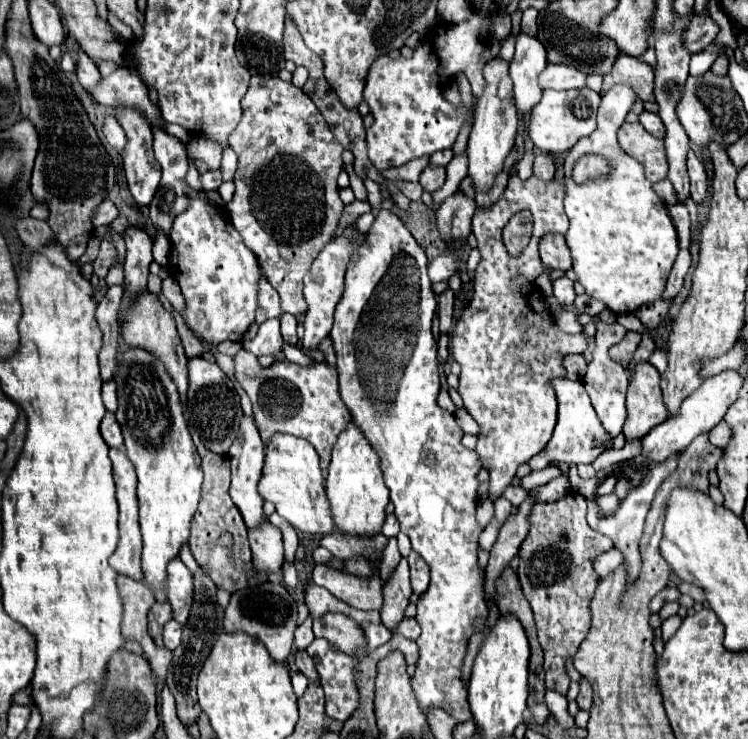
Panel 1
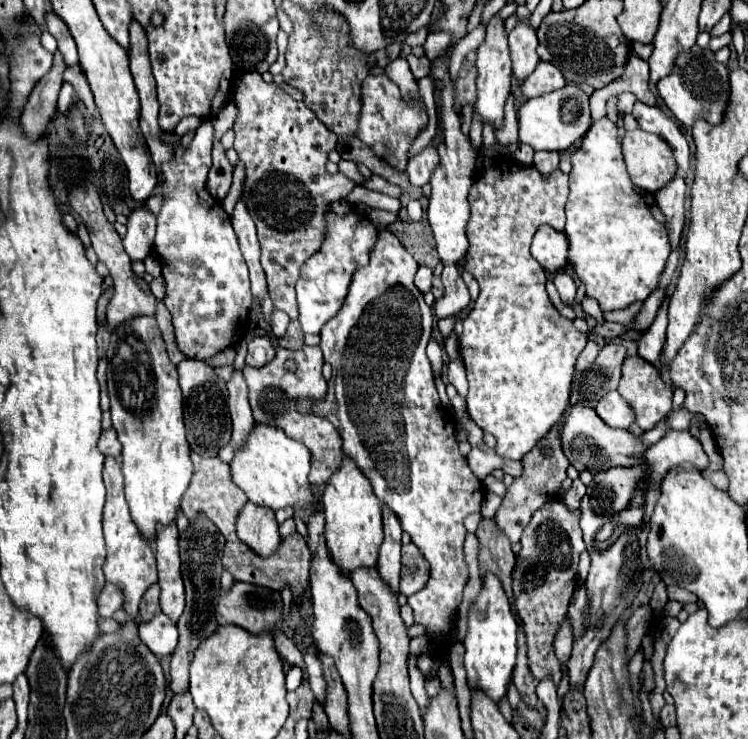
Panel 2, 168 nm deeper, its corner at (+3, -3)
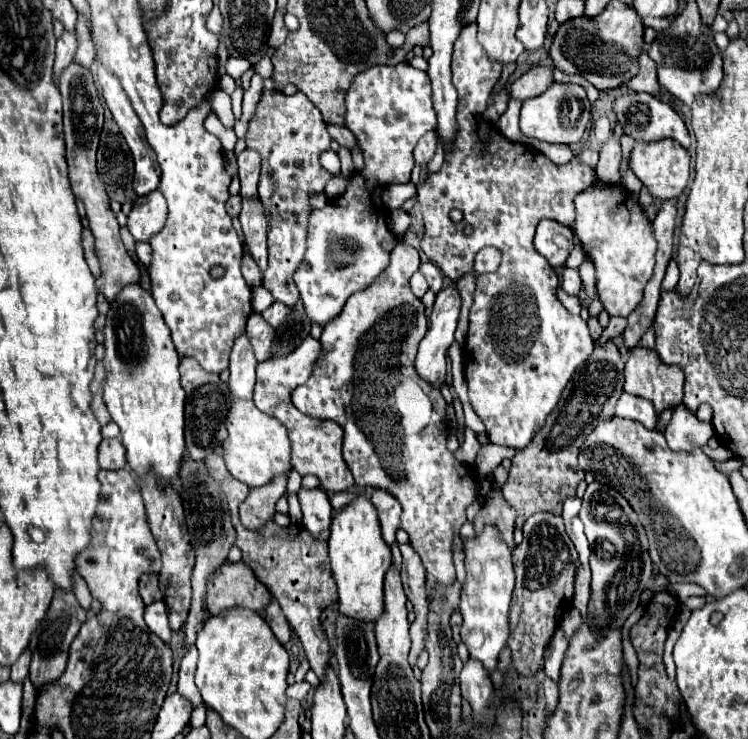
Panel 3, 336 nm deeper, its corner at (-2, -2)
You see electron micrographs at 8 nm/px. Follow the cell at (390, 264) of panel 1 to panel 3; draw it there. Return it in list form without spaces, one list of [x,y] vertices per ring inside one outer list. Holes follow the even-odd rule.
[[[398,243],[390,253],[390,265],[368,285],[354,293],[342,313],[332,319],[320,337],[322,355],[310,381],[292,393],[292,403],[314,419],[336,421],[344,429],[344,461],[348,463],[356,485],[364,489],[388,489],[402,505],[402,529],[410,535],[410,545],[422,557],[426,567],[426,595],[432,601],[436,585],[456,581],[452,561],[452,541],[456,531],[466,523],[466,507],[478,497],[478,481],[468,463],[460,463],[448,449],[448,403],[440,391],[424,381],[414,367],[418,343],[428,331],[424,303],[410,291],[410,277],[420,267],[420,255],[414,247]]]

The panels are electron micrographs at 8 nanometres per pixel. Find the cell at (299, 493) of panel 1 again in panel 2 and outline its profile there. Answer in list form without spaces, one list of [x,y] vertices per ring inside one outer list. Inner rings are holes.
[[[255,424],[243,446],[235,450],[235,458],[229,464],[231,480],[257,506],[271,510],[293,506],[295,510],[303,510],[313,502],[313,494],[307,482],[309,460],[311,454],[305,450],[305,446],[287,438],[281,428],[275,428],[273,424]]]

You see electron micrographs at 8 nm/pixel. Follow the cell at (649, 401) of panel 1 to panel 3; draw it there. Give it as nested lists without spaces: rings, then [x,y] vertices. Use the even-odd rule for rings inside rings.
[[[636,347],[630,351],[630,357],[626,361],[624,369],[626,381],[624,381],[624,391],[632,393],[636,397],[644,397],[652,401],[656,413],[660,415],[664,409],[672,409],[682,403],[682,389],[684,389],[684,373],[678,367],[668,367],[660,361],[658,353],[652,349]]]

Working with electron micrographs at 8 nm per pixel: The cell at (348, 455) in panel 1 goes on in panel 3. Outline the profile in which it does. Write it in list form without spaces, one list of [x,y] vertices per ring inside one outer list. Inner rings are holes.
[[[366,493],[356,495],[352,503],[344,505],[332,517],[328,549],[332,577],[338,585],[338,611],[362,621],[376,621],[384,611],[382,581],[390,569],[392,555],[390,547],[382,539],[376,507],[366,497]]]

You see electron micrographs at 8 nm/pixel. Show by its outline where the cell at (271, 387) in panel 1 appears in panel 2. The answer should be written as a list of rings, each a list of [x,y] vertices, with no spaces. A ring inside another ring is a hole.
[[[303,346],[299,350],[287,350],[277,348],[275,358],[261,368],[245,366],[243,376],[249,386],[249,402],[253,408],[253,418],[257,422],[265,424],[277,424],[285,430],[285,434],[301,444],[307,446],[311,452],[311,472],[309,472],[309,484],[321,486],[331,480],[331,474],[339,470],[343,454],[341,454],[341,436],[337,434],[335,426],[317,416],[303,416],[295,408],[297,398],[311,398],[321,400],[327,392],[327,382],[321,374],[323,366],[323,354],[319,346]]]

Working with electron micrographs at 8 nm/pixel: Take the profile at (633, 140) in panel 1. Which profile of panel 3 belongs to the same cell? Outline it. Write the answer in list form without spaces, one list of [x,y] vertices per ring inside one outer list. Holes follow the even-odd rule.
[[[672,139],[636,141],[634,149],[630,153],[630,167],[632,167],[634,175],[644,183],[644,187],[650,191],[652,197],[672,199],[672,197],[678,197],[684,191],[684,187],[688,185],[690,155],[678,141],[672,141]]]

